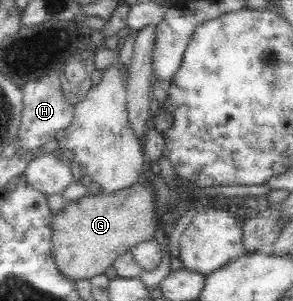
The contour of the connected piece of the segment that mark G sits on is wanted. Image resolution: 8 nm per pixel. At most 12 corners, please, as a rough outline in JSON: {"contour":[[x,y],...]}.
{"contour":[[139,179],[53,214],[62,276],[91,279],[154,238],[155,195]]}

